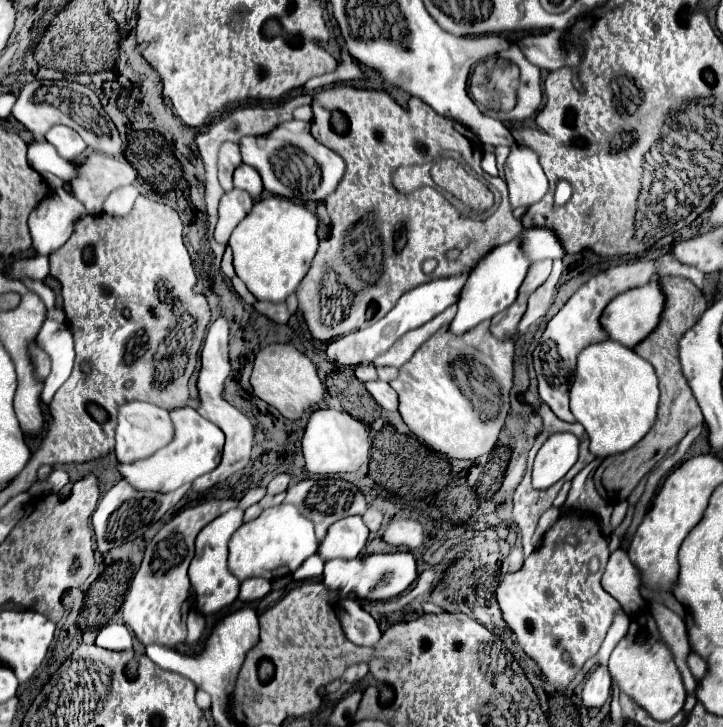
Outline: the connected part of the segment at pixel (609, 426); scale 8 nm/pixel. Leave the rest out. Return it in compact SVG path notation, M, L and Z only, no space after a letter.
M614 340L590 344L580 352L570 388L570 410L590 436L590 452L608 458L636 446L656 422L658 412L658 378L650 362L634 350Z

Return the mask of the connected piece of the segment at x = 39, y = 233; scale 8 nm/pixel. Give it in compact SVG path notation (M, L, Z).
M54 188L30 214L32 248L40 256L50 256L72 236L74 222L86 216L84 204L64 188Z

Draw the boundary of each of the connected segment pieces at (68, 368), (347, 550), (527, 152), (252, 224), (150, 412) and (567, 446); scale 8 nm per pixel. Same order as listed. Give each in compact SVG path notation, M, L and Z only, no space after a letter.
M55 308L47 311L44 324L38 332L38 346L42 346L52 360L52 372L48 376L48 382L54 382L54 386L60 388L70 376L76 356L72 334L66 326L63 310Z
M348 516L338 520L332 524L332 528L328 528L328 536L318 548L318 556L322 560L356 558L364 550L368 534L370 532L362 522L362 516Z
M522 144L510 148L510 156L504 164L504 180L510 190L510 206L532 206L548 192L548 178L540 168L538 154Z
M266 196L258 200L252 212L236 226L230 236L234 268L258 300L284 302L296 292L296 286L306 276L318 248L316 226L318 220L310 210L282 196Z
M126 402L118 408L118 426L116 426L116 458L122 464L130 464L136 460L144 460L160 450L174 438L174 424L170 418L170 410L160 408L152 402Z
M552 434L538 450L532 470L532 486L546 490L556 484L578 460L580 440L574 434Z

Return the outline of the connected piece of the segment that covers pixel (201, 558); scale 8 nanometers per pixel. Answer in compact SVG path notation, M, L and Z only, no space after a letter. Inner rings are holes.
M240 508L228 510L226 514L218 516L208 526L204 526L204 530L196 538L196 556L189 566L188 575L196 594L196 606L204 616L220 612L238 598L240 580L228 570L226 560L228 560L228 540L242 526L242 514L244 512Z

